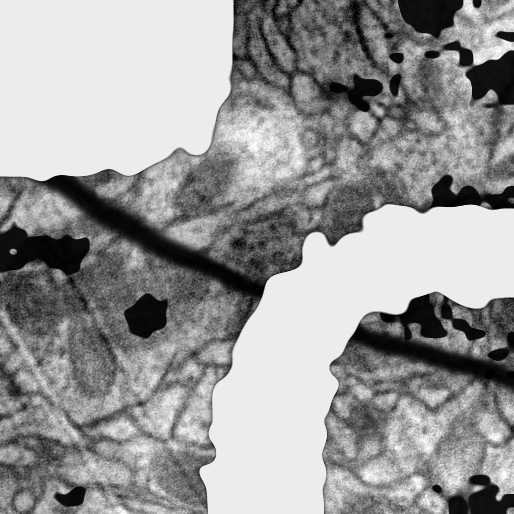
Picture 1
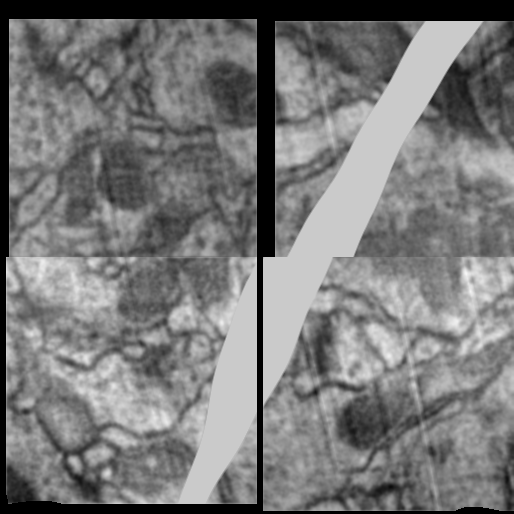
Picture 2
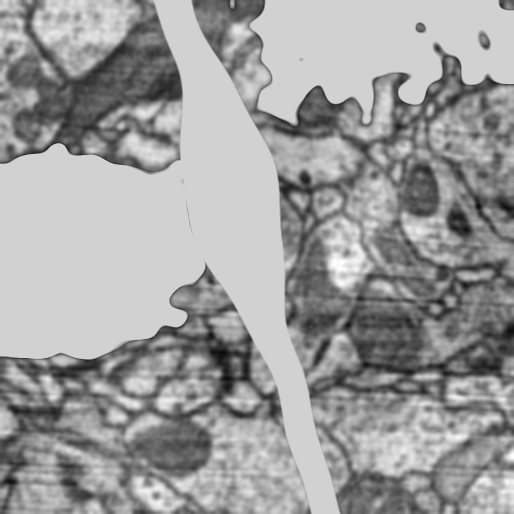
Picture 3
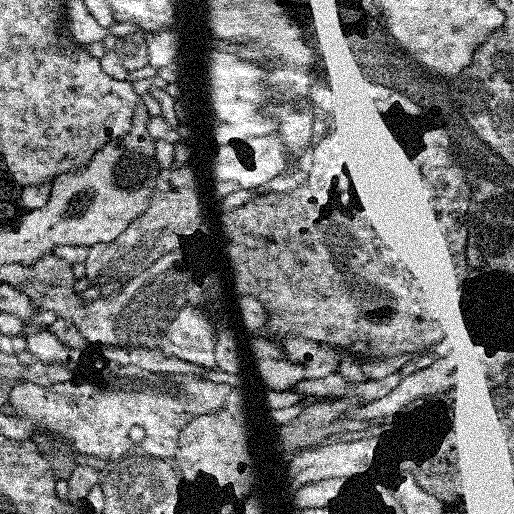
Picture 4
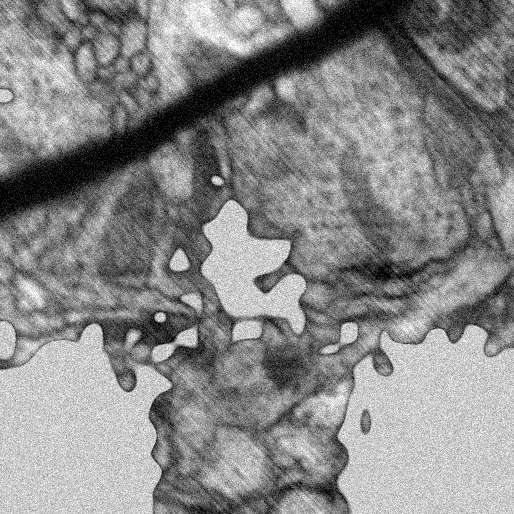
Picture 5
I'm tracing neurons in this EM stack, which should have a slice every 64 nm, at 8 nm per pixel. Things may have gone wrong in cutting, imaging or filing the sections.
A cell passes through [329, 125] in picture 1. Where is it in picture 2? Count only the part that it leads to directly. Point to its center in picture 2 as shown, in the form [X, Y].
[122, 88]

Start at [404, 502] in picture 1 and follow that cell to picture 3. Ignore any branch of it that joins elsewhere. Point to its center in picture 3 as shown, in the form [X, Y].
[414, 482]

